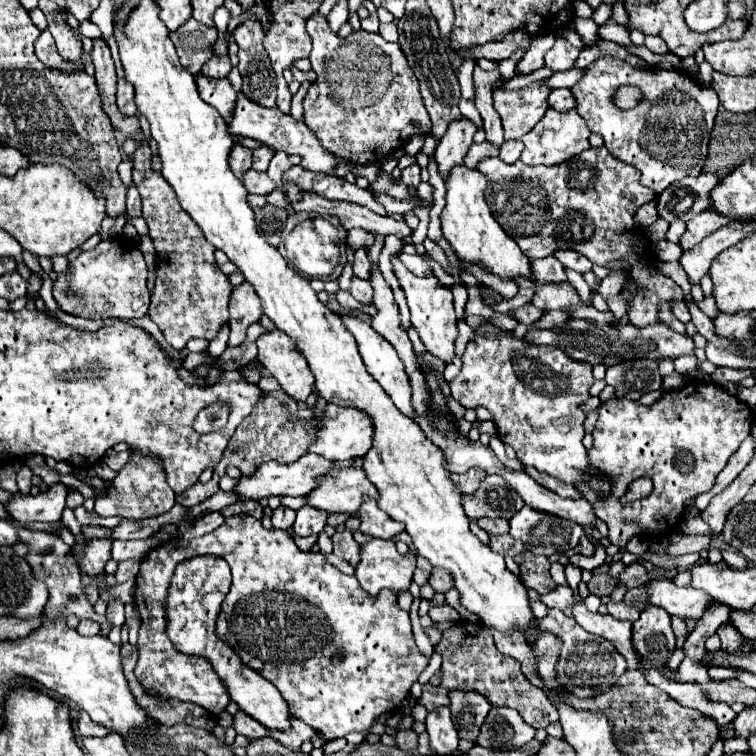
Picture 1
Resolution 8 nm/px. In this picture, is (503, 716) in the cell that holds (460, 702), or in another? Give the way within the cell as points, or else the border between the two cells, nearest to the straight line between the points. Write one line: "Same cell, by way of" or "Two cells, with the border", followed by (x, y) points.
Two cells, with the border (476, 743), (476, 740), (478, 739), (478, 732), (480, 732), (481, 725), (484, 723), (486, 716), (489, 714), (489, 711), (492, 708)

